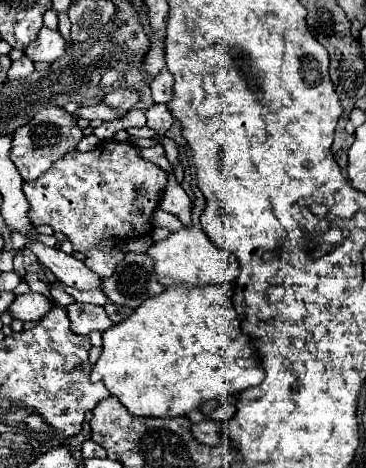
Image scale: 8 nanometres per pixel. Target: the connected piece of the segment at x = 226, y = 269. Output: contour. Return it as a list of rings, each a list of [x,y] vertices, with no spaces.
[[[183,227],[171,233],[165,241],[155,243],[147,251],[155,259],[155,273],[161,285],[185,285],[185,287],[205,287],[205,285],[235,285],[239,277],[239,261],[227,251],[221,251],[199,227]]]

